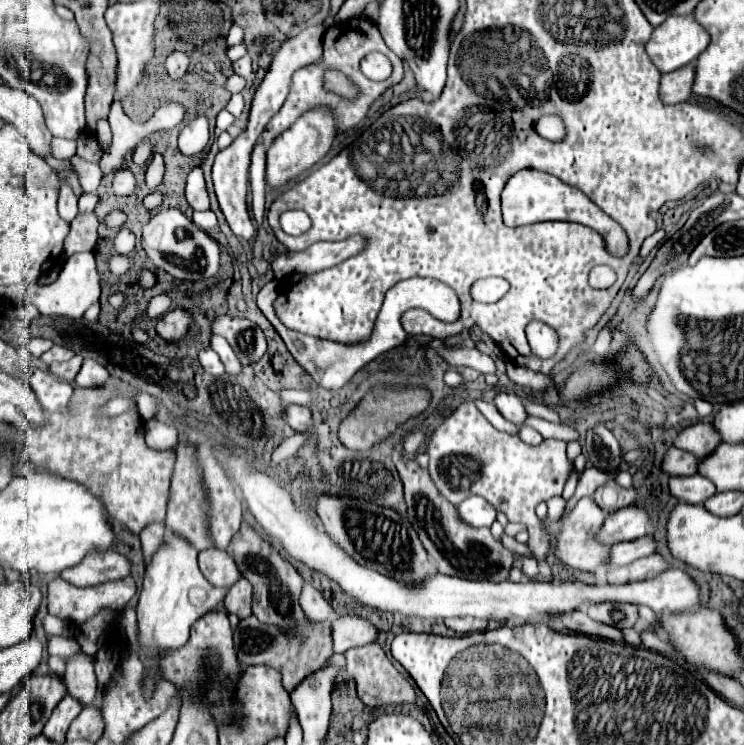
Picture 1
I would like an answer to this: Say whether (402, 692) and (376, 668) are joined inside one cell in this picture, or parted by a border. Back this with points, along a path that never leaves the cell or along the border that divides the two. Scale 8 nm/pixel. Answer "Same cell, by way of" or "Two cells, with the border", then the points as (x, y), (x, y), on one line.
Same cell, by way of (405, 690)

